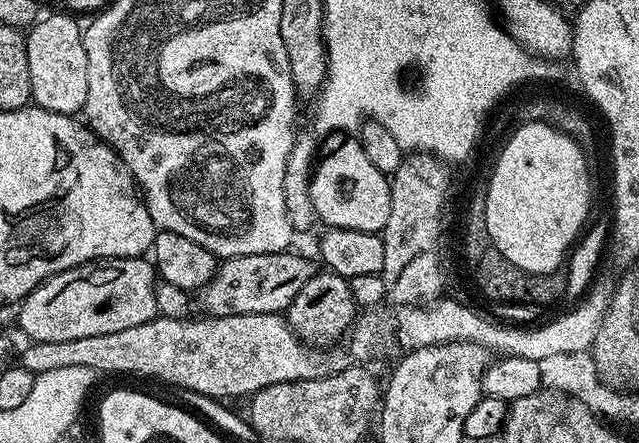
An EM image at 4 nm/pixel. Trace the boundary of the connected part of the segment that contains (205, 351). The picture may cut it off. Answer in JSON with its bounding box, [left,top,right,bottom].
[19,313,351,399]

